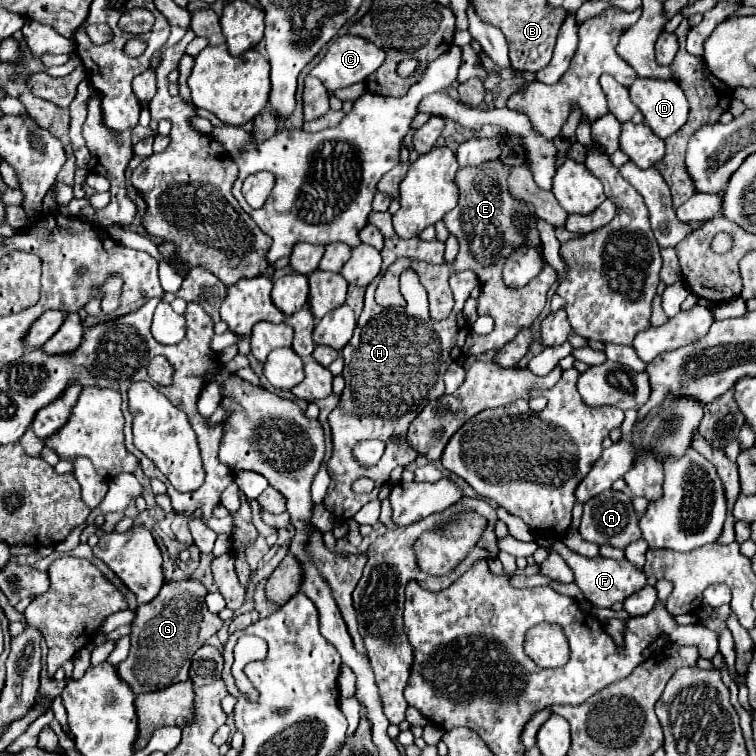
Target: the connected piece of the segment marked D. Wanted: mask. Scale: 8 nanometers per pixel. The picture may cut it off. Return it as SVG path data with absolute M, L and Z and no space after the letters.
M638 78L630 86L630 98L644 114L644 124L660 138L678 132L688 118L688 100L674 80Z

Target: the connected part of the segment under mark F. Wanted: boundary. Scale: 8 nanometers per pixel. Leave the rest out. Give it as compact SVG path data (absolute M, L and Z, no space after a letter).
M556 540L550 550L554 550L556 554L560 554L564 558L564 562L572 568L574 576L576 576L576 584L580 586L580 590L584 592L584 596L598 608L610 608L614 602L624 602L628 596L632 596L634 592L642 590L646 586L646 576L642 570L636 570L628 560L624 562L616 562L610 558L596 558L596 560L588 560L576 552L572 552L570 548L566 548L566 544L562 540Z

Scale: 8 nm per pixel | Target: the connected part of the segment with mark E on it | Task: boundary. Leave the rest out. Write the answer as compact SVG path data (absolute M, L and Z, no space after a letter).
M490 160L476 168L458 170L456 176L460 192L458 206L444 216L448 232L454 234L460 242L458 258L448 268L470 268L476 272L482 288L478 296L478 314L492 316L495 321L494 333L469 334L462 347L465 356L480 355L490 350L498 351L506 342L514 340L514 334L518 334L522 328L530 328L530 324L544 308L548 288L556 282L556 272L552 270L552 266L546 266L540 272L540 276L532 278L520 290L512 290L502 282L502 264L508 258L508 254L514 250L514 246L520 242L540 244L532 210L524 202L514 200L508 194L506 178L508 178L508 166L500 160Z

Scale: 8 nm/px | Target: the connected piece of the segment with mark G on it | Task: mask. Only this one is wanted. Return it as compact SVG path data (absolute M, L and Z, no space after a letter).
M170 580L162 586L160 594L136 608L136 618L132 620L132 648L124 662L118 664L118 674L126 680L136 694L162 690L170 684L188 678L188 668L194 652L222 628L218 614L210 614L204 596L206 586L198 580Z

